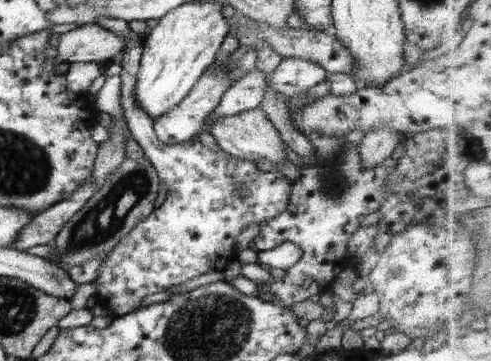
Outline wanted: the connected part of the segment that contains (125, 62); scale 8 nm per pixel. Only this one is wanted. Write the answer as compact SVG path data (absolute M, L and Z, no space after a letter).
M102 17L98 19L97 24L126 39L126 49L118 59L122 66L119 75L122 82L124 119L132 138L140 144L145 157L154 166L159 181L167 188L165 202L160 207L154 208L144 221L136 224L130 233L108 252L104 257L104 263L100 265L100 273L94 279L98 304L107 308L112 317L124 317L124 314L140 307L140 301L148 294L160 292L212 271L224 271L232 259L235 259L234 240L240 235L242 228L250 223L259 224L264 219L282 214L288 208L292 181L275 168L269 172L261 171L255 162L238 159L222 149L214 151L198 140L189 140L176 145L160 142L155 135L152 117L140 109L134 99L134 84L143 52L142 37L128 26L127 21L116 17Z

